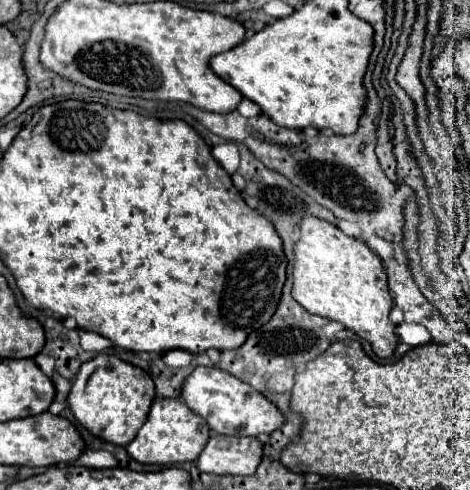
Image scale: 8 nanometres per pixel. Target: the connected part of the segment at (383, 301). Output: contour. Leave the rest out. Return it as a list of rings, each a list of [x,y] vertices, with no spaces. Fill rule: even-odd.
[[[303,217],[303,221],[299,223],[299,239],[295,241],[293,247],[293,299],[303,305],[309,313],[331,319],[331,321],[339,321],[341,325],[345,325],[347,329],[351,329],[353,333],[357,333],[361,339],[369,341],[375,355],[381,359],[389,359],[397,347],[397,335],[393,333],[395,325],[389,321],[389,311],[393,307],[393,299],[387,287],[387,275],[385,271],[381,271],[381,259],[359,239],[349,237],[345,233],[341,233],[333,223],[321,221],[317,217]]]

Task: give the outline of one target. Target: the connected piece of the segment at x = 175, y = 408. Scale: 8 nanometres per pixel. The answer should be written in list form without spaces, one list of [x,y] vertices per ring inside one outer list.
[[[155,399],[145,425],[137,431],[133,443],[129,443],[125,449],[139,463],[173,465],[195,461],[203,451],[203,447],[207,445],[207,439],[209,427],[205,419],[197,417],[181,399]]]

